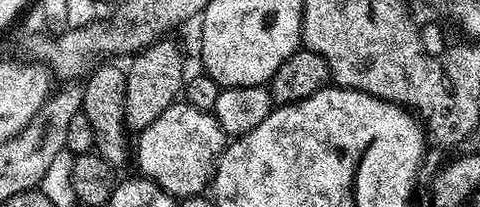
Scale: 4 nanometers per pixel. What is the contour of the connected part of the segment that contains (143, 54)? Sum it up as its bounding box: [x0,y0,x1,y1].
[127,37,185,132]

